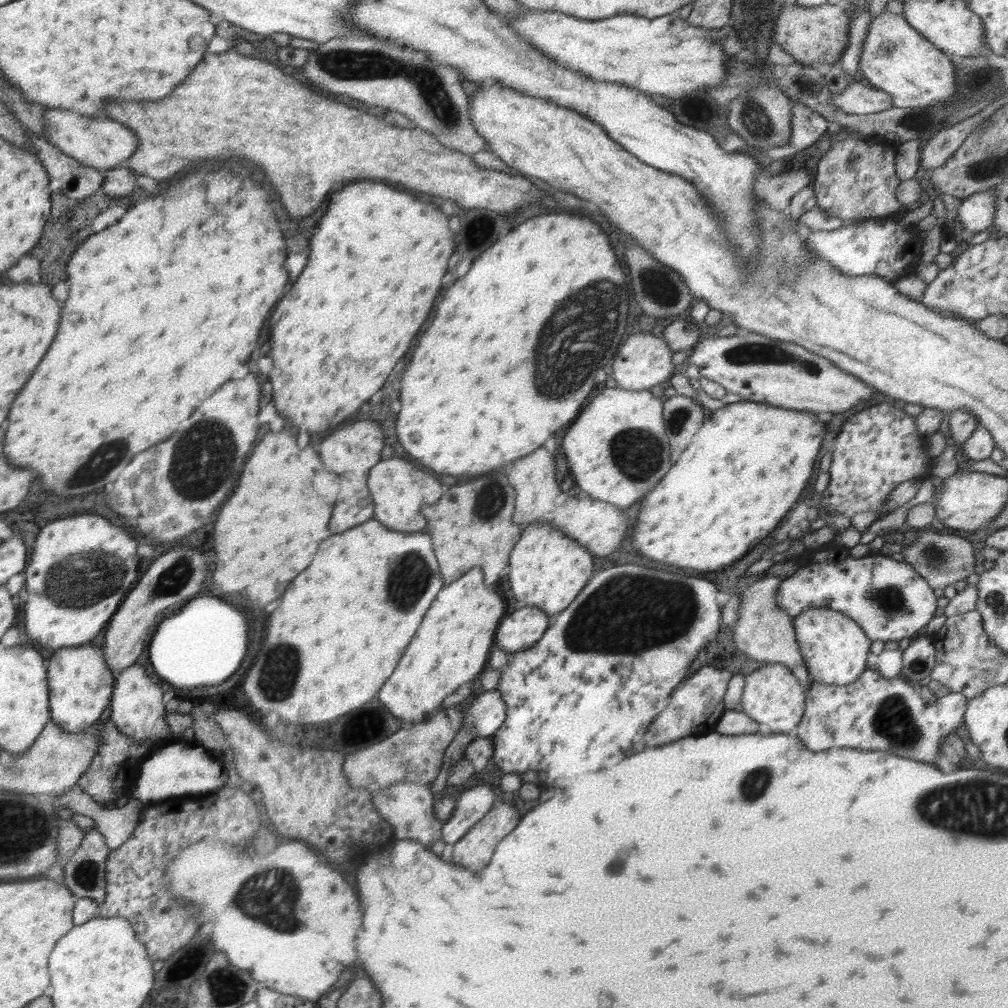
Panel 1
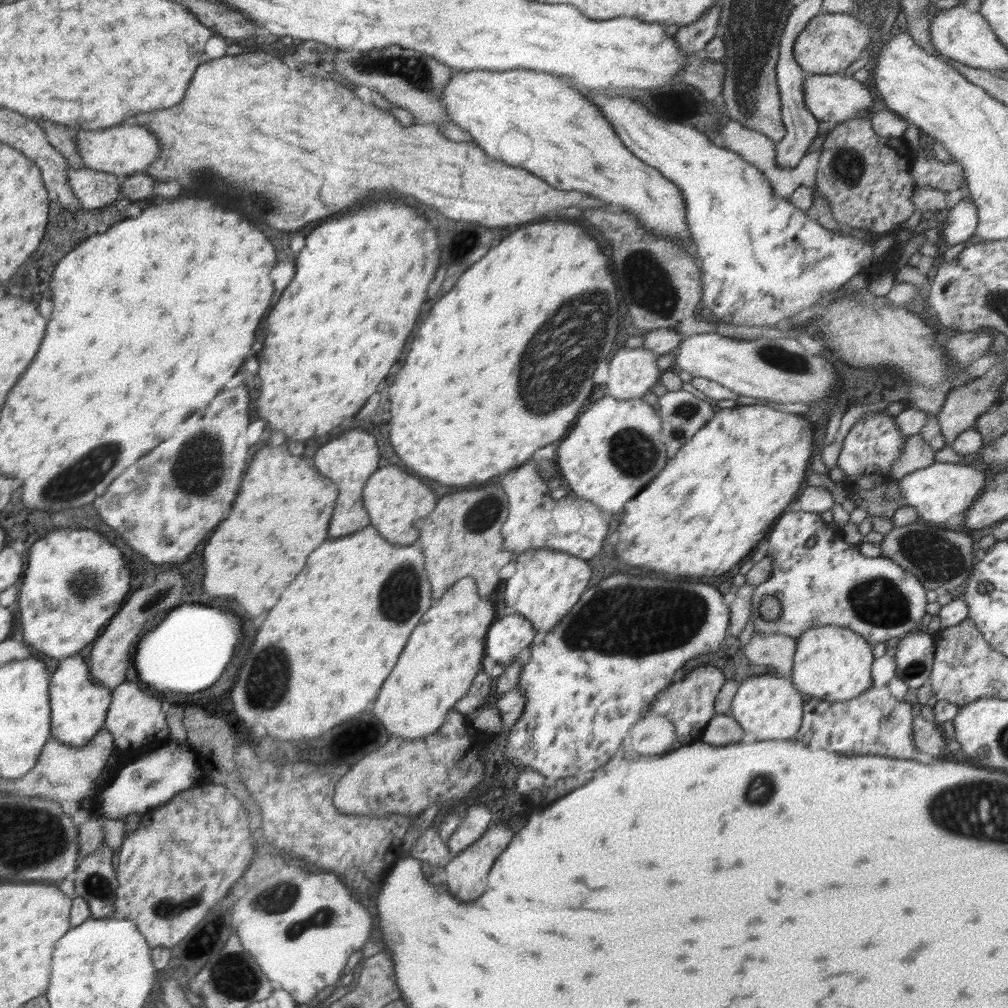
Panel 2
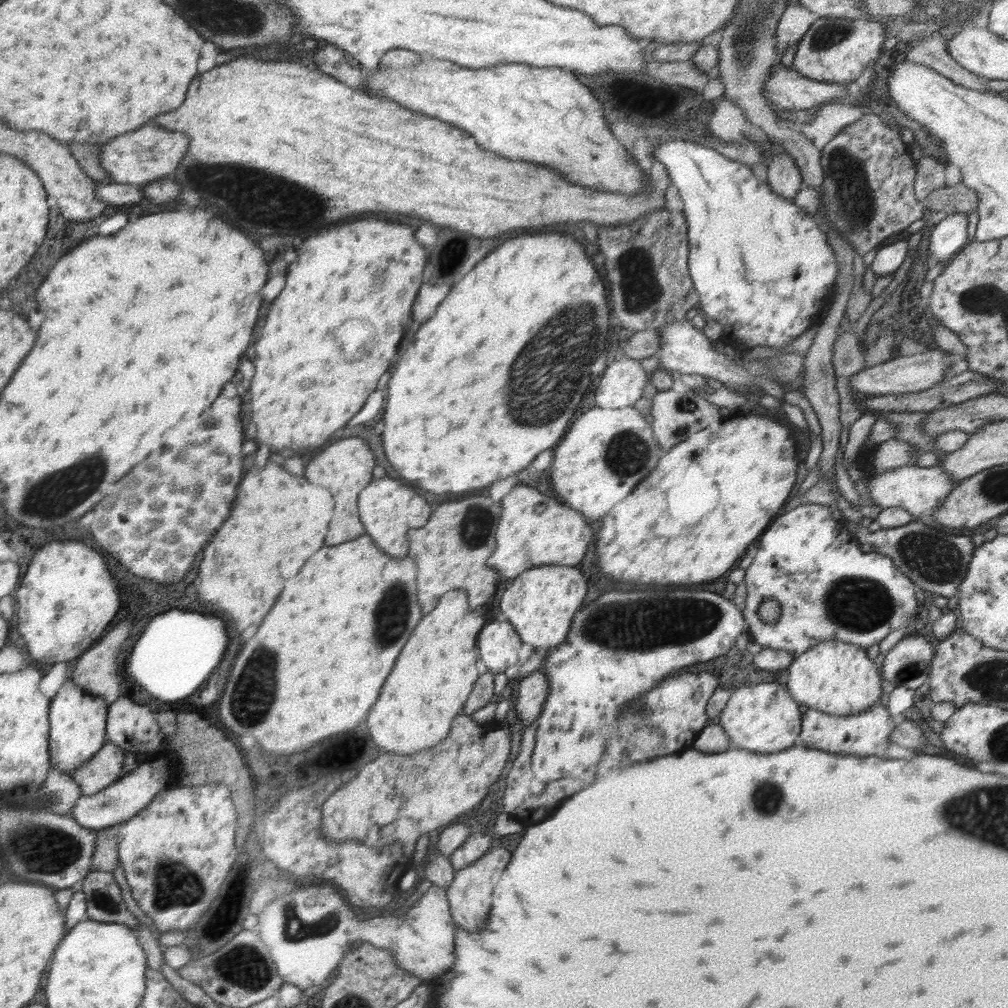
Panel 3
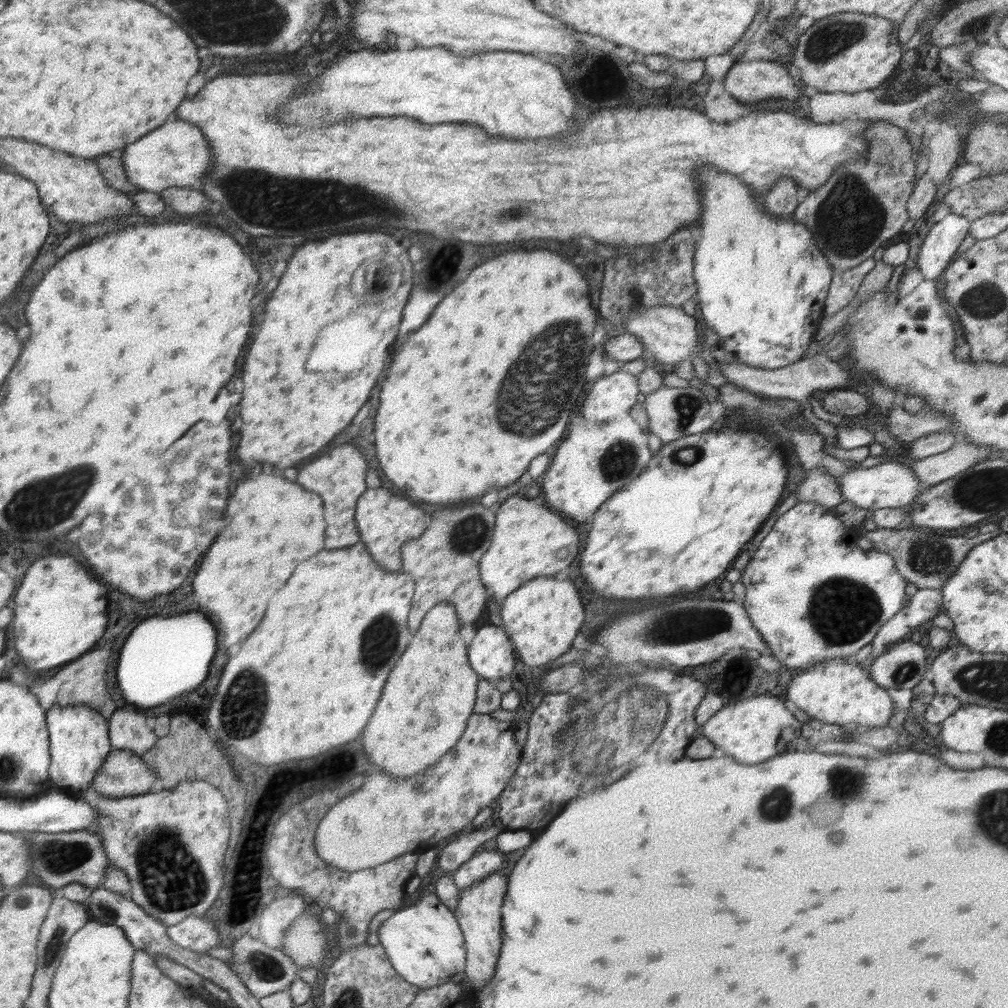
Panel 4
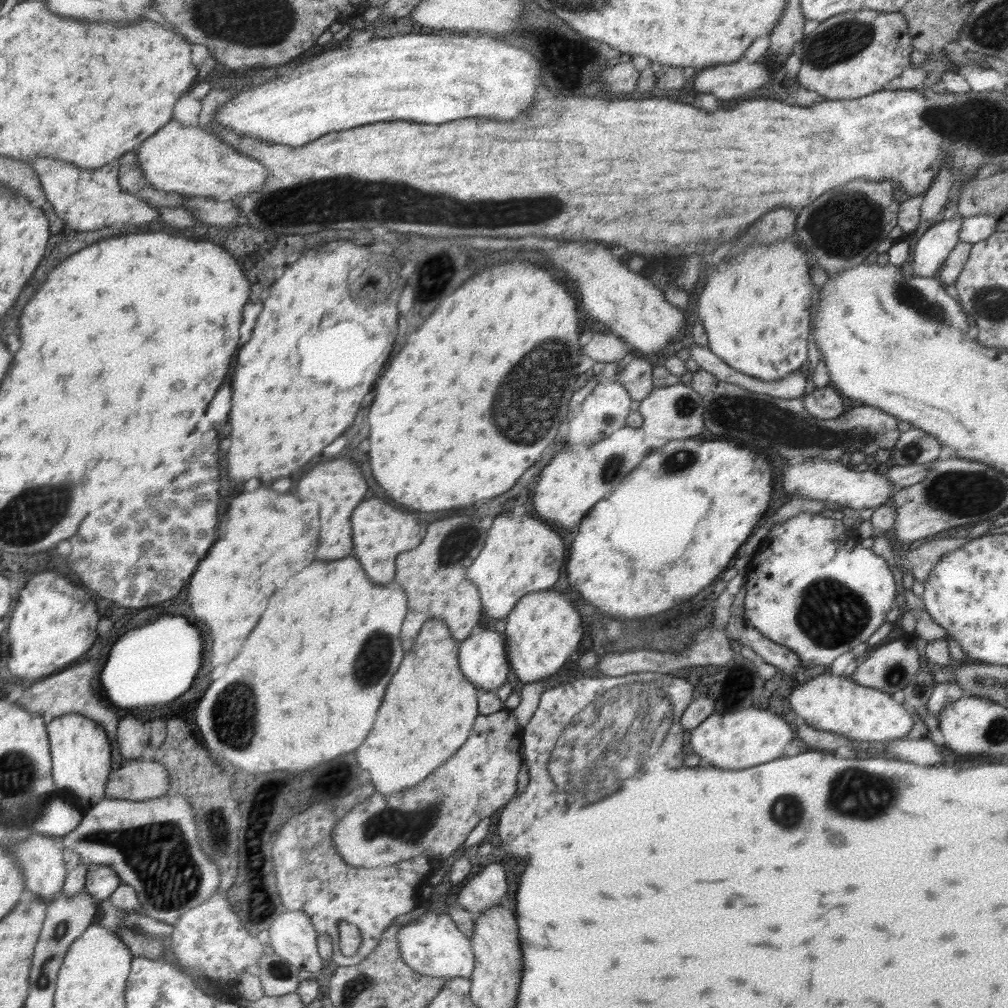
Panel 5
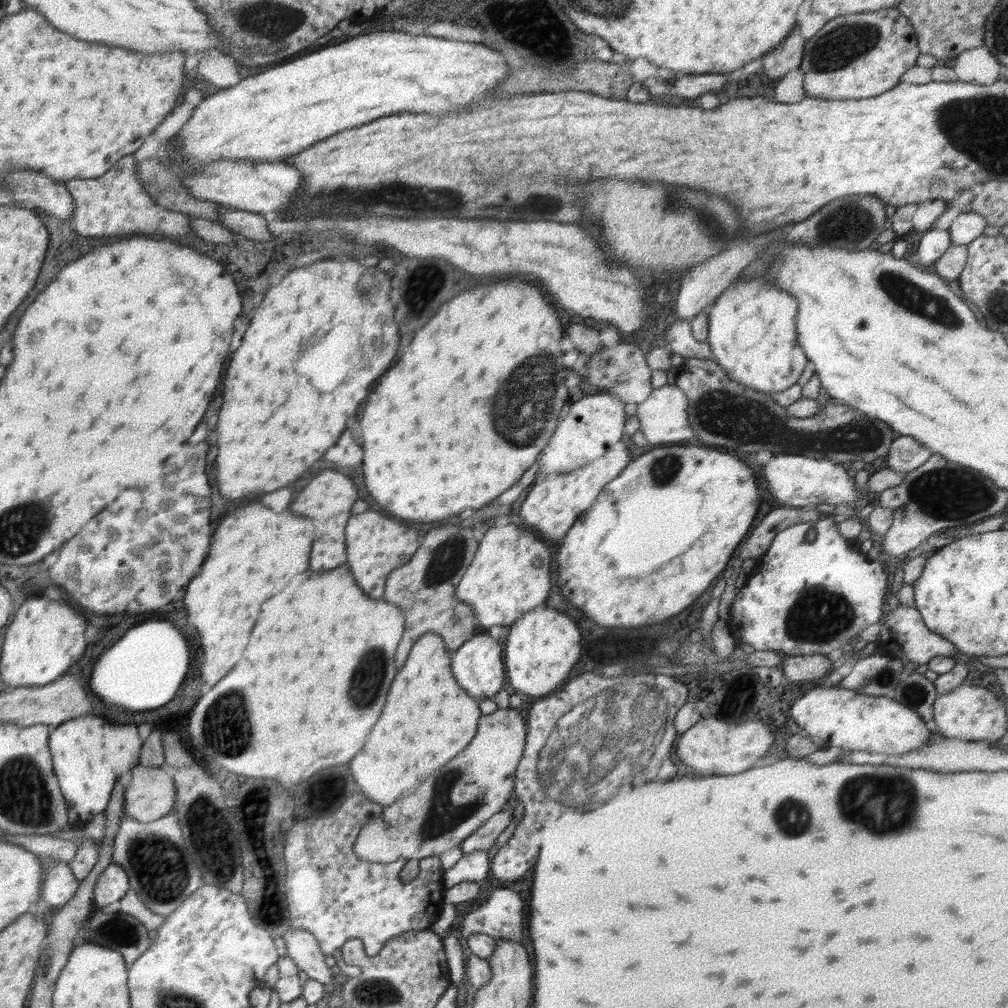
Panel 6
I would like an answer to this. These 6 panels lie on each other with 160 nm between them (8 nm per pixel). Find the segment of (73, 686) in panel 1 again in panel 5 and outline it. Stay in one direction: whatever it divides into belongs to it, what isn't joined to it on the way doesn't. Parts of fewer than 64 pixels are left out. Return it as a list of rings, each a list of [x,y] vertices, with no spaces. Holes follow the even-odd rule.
[[[78,713],[62,715],[56,718],[50,718],[51,724],[47,726],[48,738],[51,738],[52,775],[55,776],[56,790],[72,793],[78,800],[81,800],[82,806],[95,806],[98,802],[107,798],[106,790],[108,778],[110,776],[110,754],[115,752],[115,744],[108,744],[107,729],[102,723],[95,719],[88,718],[86,715]]]

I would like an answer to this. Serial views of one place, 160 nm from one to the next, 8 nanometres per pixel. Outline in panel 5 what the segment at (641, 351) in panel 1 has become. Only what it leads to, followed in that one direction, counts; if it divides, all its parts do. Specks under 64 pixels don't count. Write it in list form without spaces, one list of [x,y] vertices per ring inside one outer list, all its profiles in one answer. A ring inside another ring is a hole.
[[[603,379],[594,387],[591,394],[588,394],[584,399],[576,417],[565,427],[565,447],[588,446],[601,441],[604,437],[610,436],[610,434],[614,434],[616,430],[624,428],[625,420],[631,411],[630,402],[632,402],[632,399],[623,384],[620,384],[615,379]]]

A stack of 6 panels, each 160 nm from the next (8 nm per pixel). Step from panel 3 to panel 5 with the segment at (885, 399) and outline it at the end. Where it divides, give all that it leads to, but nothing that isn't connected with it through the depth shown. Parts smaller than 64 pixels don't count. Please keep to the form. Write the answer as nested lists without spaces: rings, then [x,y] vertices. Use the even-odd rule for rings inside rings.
[[[833,386],[816,389],[803,399],[806,410],[824,421],[840,416],[848,408],[844,406],[842,394]]]

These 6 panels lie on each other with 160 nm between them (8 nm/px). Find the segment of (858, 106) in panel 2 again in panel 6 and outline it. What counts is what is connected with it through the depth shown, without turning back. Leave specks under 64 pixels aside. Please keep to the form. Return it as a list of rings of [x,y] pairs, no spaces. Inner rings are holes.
[[[684,74],[678,75],[677,81],[668,94],[682,98],[698,98],[705,93],[719,93],[727,83],[726,74]]]

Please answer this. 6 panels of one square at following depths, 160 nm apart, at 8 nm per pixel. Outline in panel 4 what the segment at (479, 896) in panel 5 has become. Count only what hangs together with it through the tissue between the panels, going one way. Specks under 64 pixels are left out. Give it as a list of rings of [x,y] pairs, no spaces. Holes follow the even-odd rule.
[[[486,845],[452,872],[453,881],[461,892],[487,874],[503,868],[502,853]]]

